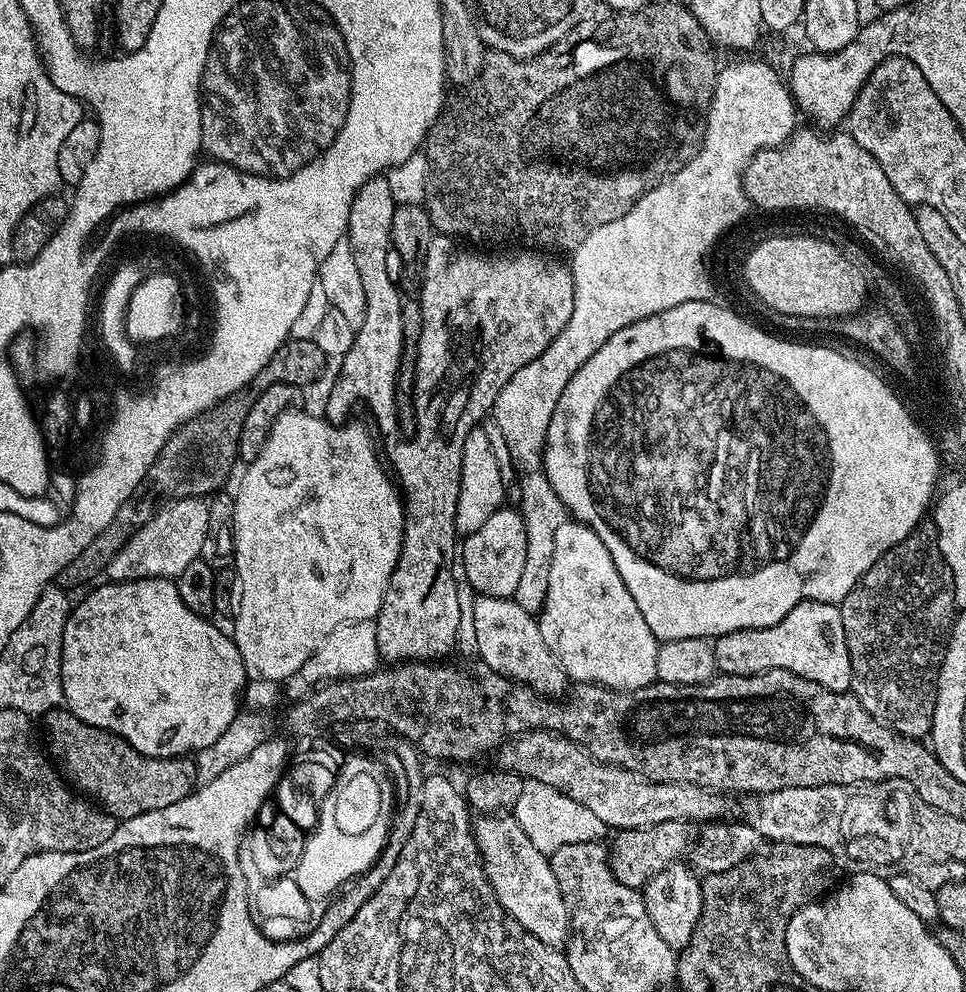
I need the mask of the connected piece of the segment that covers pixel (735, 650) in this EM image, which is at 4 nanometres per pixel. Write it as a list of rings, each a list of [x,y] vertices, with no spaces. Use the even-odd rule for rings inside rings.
[[[804,600],[782,622],[765,628],[743,628],[730,634],[722,634],[711,641],[715,671],[725,676],[757,675],[760,672],[785,669],[812,682],[818,682],[827,690],[846,692],[852,686],[852,667],[846,646],[846,634],[842,626],[842,614],[835,603],[827,604],[821,600]]]

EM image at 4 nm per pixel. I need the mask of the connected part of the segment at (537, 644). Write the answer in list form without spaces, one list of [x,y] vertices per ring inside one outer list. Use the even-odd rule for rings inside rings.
[[[477,595],[472,604],[472,636],[476,639],[475,655],[486,666],[498,670],[519,684],[541,686],[562,680],[558,658],[550,654],[550,646],[542,638],[540,621],[519,604],[516,598]]]

